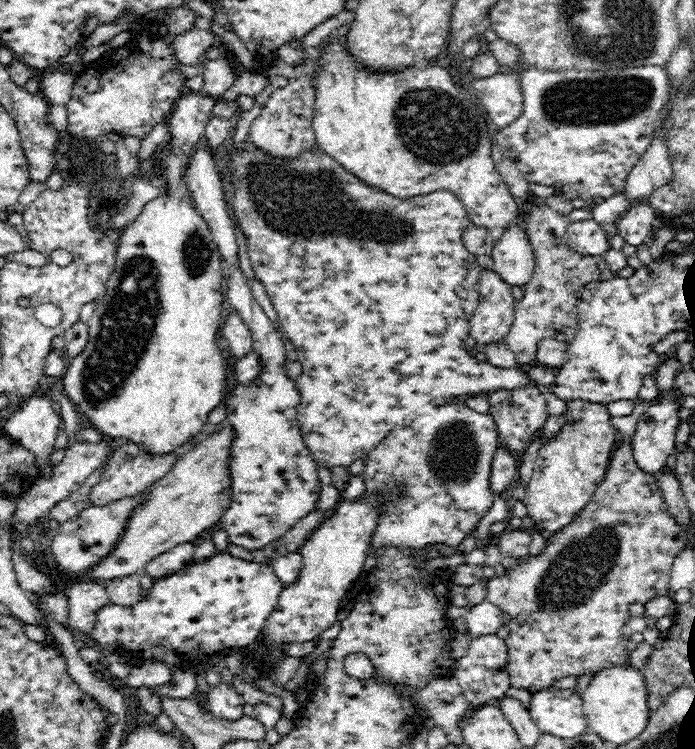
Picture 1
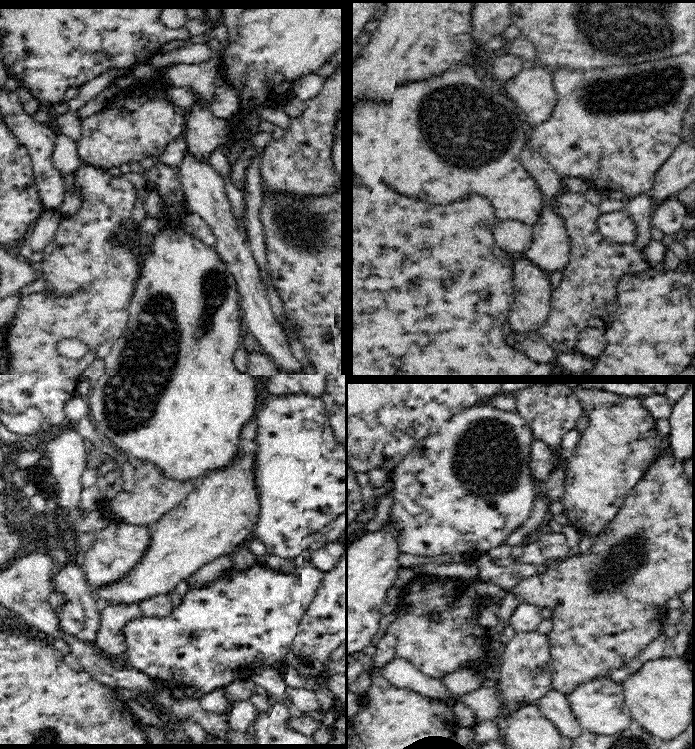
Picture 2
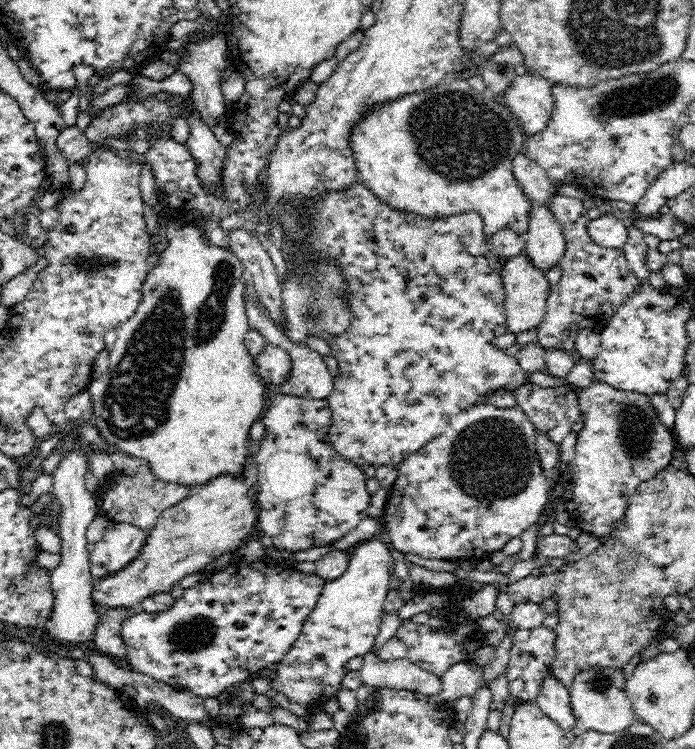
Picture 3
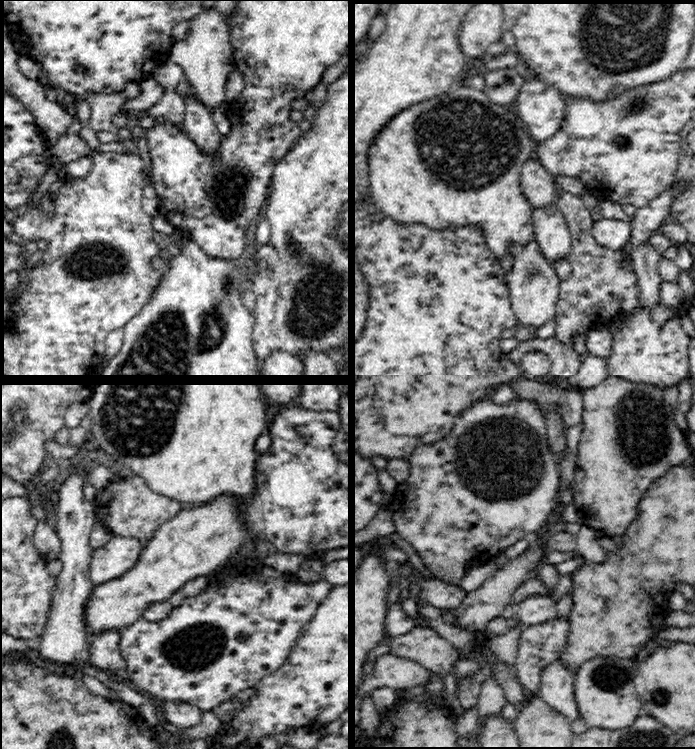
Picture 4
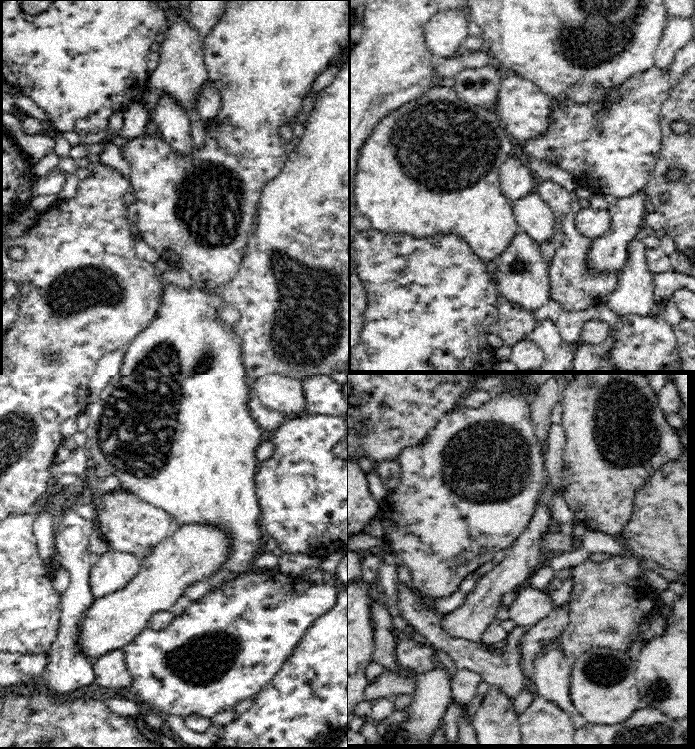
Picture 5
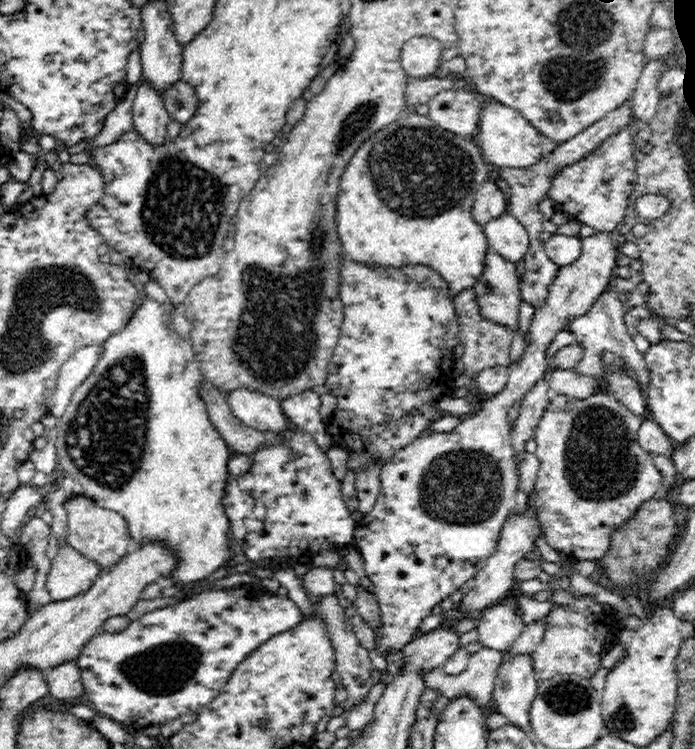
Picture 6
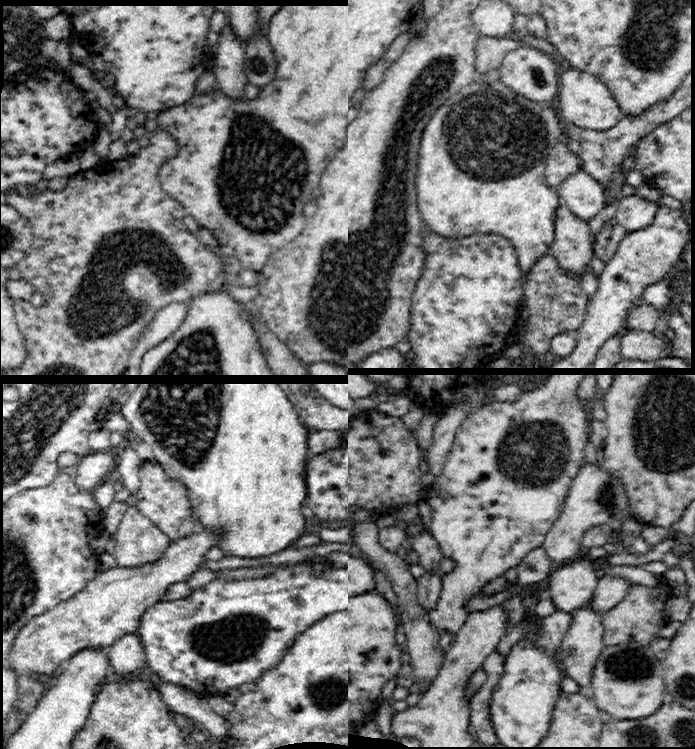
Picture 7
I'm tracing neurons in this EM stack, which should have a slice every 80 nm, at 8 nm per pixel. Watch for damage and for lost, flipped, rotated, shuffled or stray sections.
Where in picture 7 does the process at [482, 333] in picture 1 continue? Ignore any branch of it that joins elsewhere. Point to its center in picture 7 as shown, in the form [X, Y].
[574, 248]

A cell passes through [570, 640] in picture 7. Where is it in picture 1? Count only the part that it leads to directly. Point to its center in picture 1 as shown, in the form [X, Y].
[515, 711]

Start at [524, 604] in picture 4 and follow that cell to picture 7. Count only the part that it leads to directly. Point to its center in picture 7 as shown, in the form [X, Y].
[573, 585]

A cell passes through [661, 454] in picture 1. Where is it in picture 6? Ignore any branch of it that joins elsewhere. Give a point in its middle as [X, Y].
[681, 395]

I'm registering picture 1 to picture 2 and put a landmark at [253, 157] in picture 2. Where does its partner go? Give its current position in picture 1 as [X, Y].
[240, 130]

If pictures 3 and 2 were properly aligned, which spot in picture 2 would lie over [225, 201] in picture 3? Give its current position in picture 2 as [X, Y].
[216, 218]

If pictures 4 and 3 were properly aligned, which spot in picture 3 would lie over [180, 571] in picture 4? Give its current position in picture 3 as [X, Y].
[178, 561]

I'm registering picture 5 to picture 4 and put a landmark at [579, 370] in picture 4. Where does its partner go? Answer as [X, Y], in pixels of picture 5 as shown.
[570, 362]

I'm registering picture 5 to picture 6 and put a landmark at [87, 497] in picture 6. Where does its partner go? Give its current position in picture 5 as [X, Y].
[122, 493]

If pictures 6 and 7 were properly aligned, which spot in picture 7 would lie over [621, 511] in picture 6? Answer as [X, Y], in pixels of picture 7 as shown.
[690, 481]

